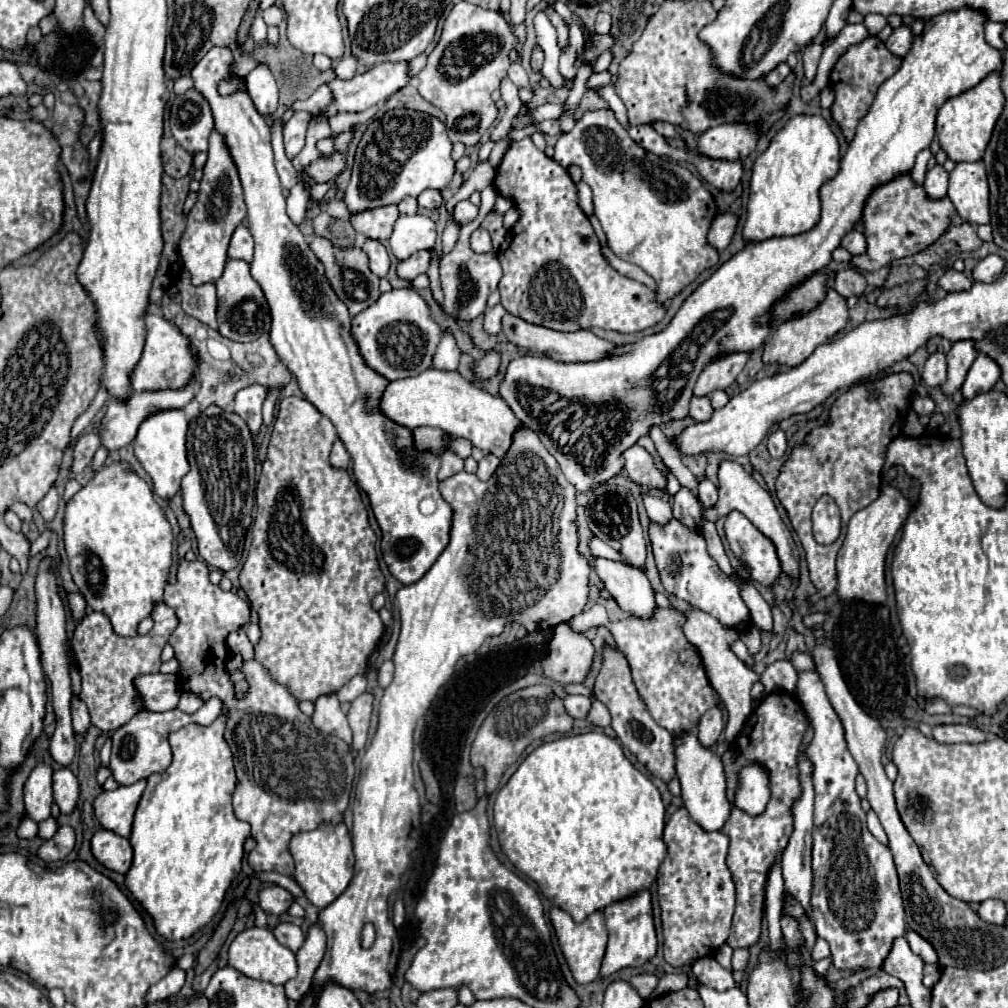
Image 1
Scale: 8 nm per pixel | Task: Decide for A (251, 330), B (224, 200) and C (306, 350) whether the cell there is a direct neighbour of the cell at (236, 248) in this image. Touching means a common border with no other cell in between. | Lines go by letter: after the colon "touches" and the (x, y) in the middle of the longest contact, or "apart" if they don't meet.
A: touches (239, 258)
B: touches (230, 237)
C: touches (253, 241)

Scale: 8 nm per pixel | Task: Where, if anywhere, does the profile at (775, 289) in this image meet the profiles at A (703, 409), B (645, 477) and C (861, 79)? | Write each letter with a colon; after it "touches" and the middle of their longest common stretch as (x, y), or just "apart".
A: touches (689, 406)
B: touches (626, 450)
C: touches (873, 98)

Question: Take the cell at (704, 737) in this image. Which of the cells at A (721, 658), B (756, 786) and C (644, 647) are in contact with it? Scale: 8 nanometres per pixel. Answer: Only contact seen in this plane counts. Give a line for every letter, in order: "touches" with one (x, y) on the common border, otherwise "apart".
A: touches (723, 728)
B: apart
C: touches (697, 730)

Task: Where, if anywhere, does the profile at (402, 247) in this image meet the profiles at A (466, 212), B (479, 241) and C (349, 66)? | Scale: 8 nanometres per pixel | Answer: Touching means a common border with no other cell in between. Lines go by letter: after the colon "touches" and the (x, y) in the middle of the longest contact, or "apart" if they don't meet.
A: apart
B: apart
C: apart

